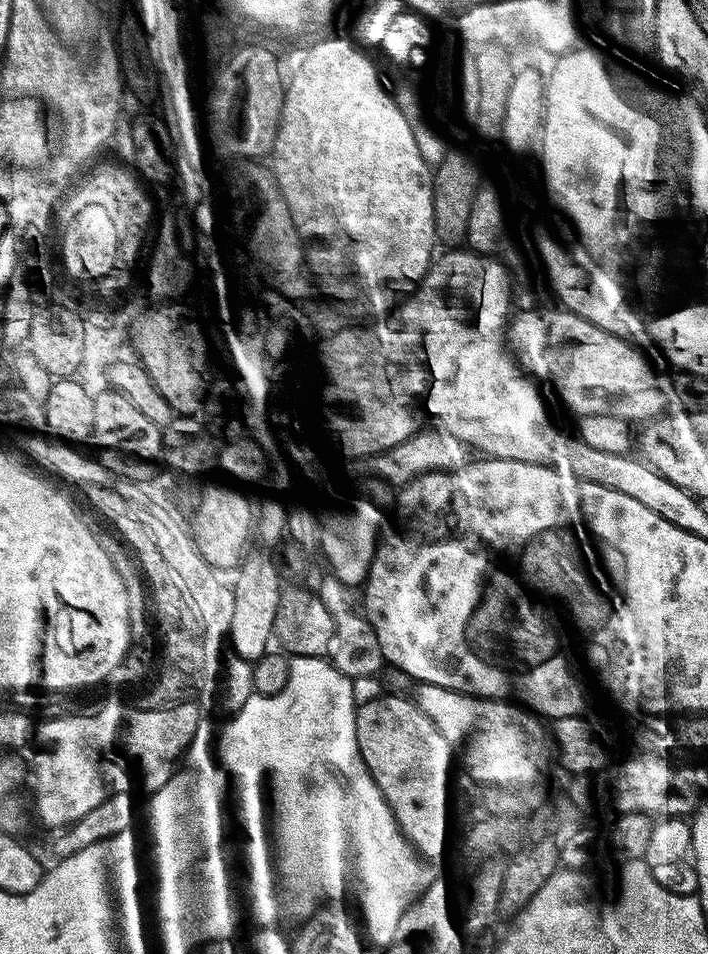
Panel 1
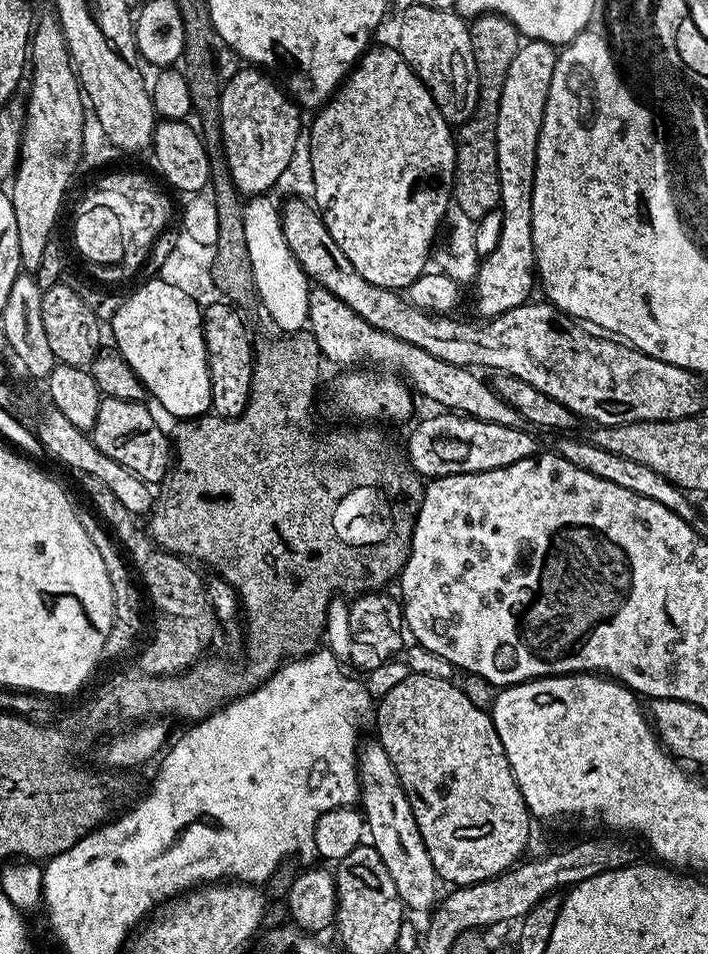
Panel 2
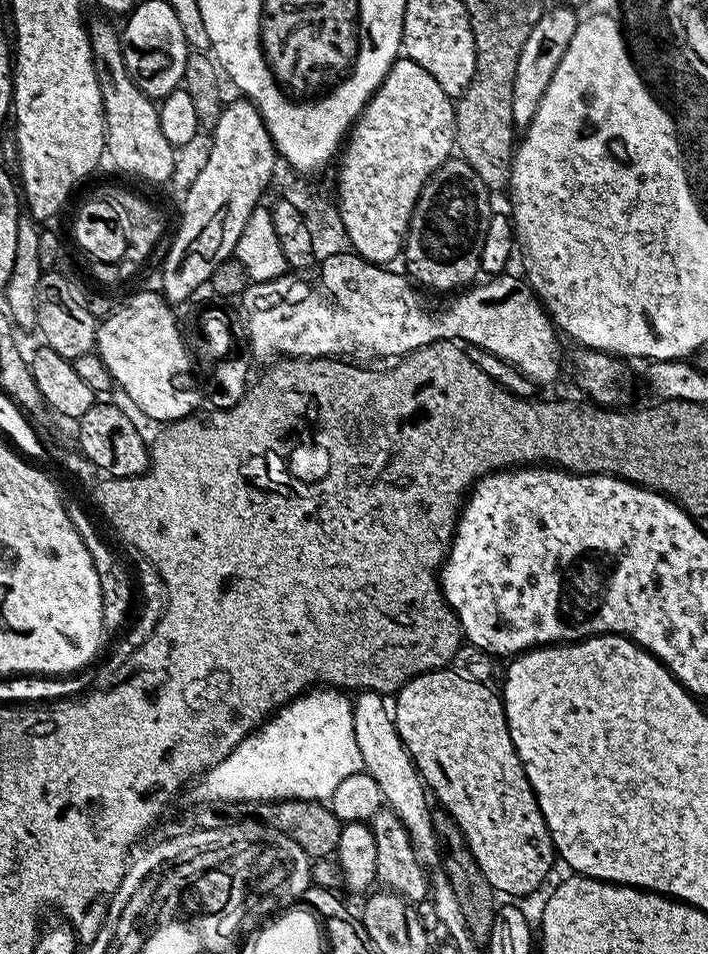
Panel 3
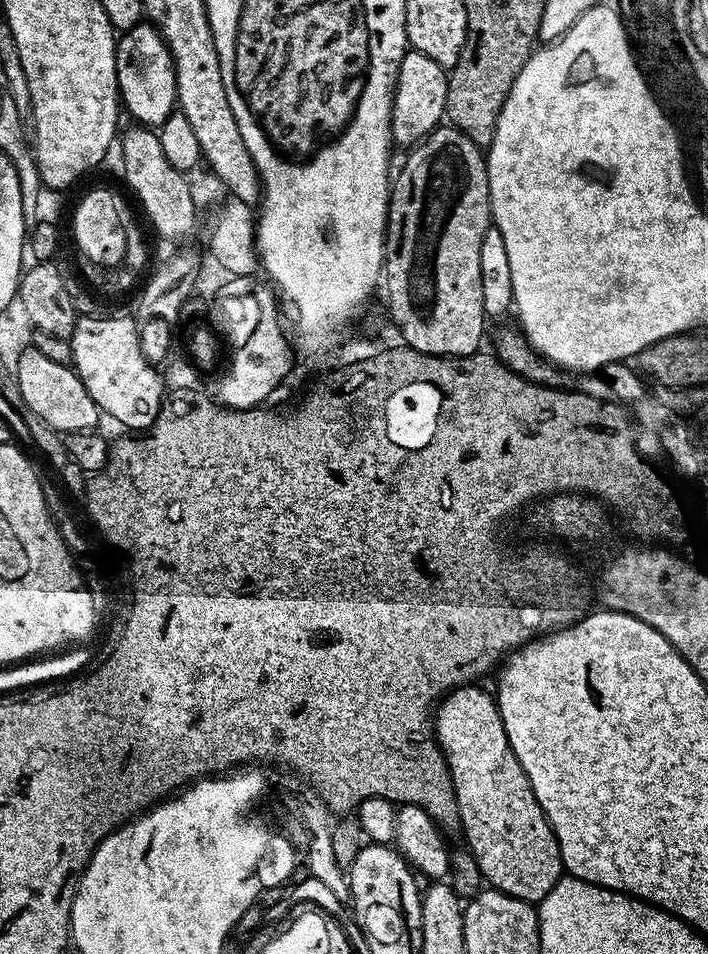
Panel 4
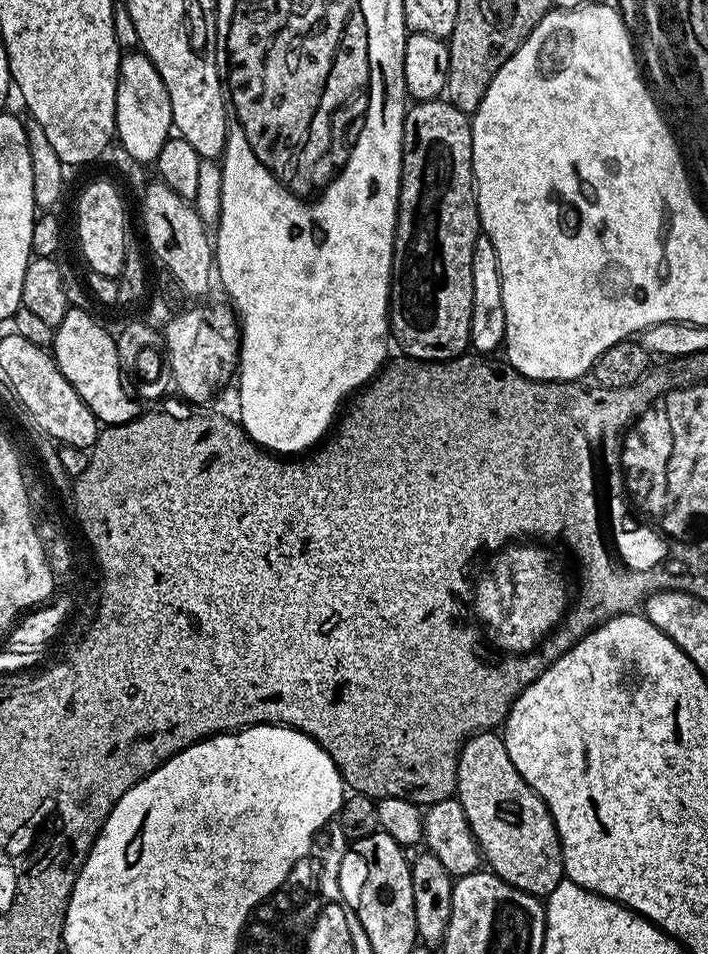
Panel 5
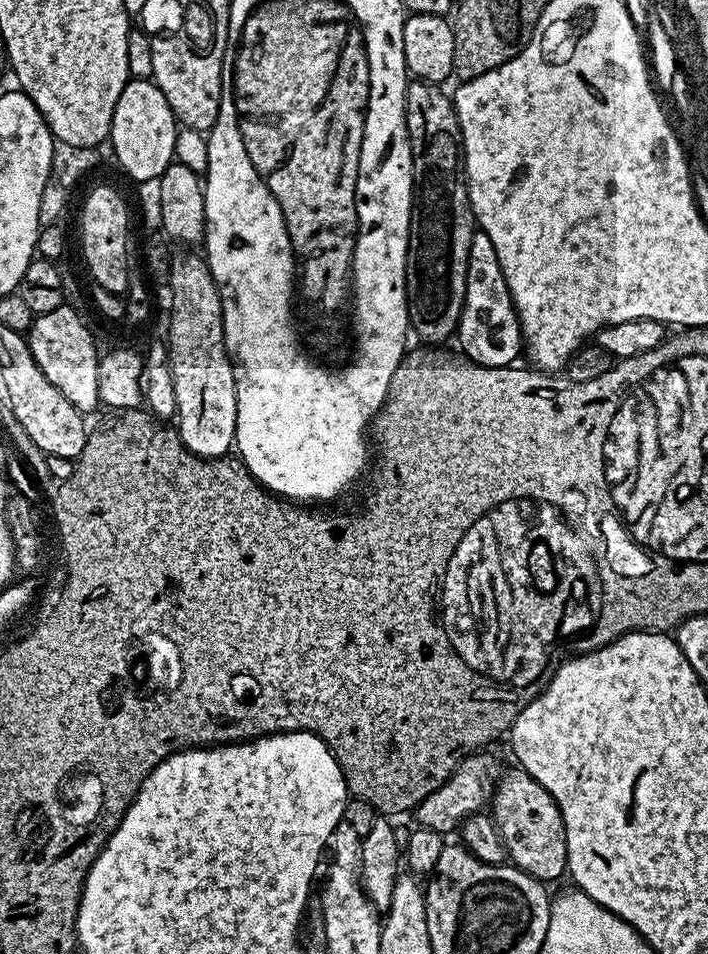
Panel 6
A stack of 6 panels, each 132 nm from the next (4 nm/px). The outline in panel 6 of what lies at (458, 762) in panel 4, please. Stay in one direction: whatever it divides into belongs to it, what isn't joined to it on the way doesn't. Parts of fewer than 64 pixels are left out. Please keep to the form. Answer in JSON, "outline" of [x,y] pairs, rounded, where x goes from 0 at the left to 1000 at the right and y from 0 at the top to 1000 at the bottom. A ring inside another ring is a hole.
{"outline":[[[733,803],[725,806],[699,819],[692,835],[695,861],[706,872],[716,900],[727,909],[764,925],[785,922],[798,917],[802,909],[797,858],[782,836],[749,810]]]}

